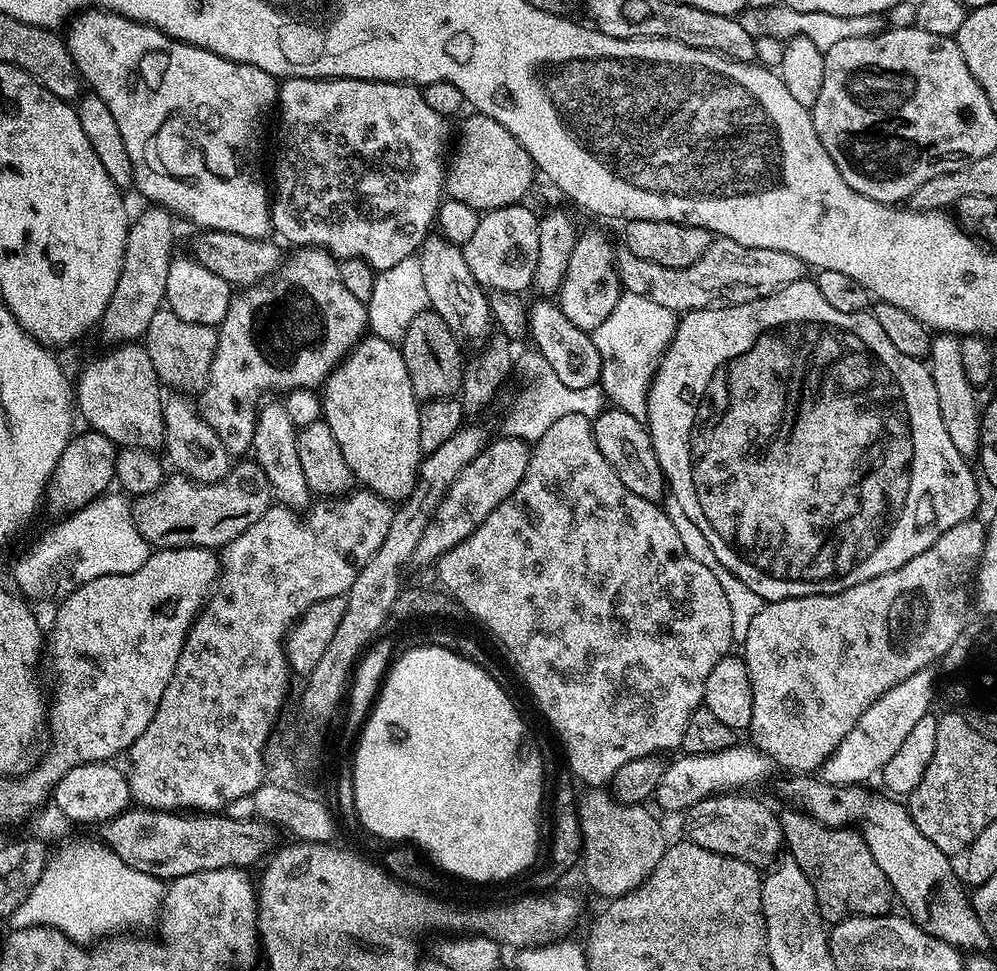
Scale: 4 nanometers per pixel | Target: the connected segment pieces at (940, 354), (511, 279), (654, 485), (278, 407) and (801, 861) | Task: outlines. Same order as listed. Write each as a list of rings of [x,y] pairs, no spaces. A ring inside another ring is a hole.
[[[952,334],[933,335],[932,345],[926,357],[928,373],[934,378],[934,390],[938,390],[938,410],[950,434],[950,442],[958,446],[965,458],[972,458],[980,451],[981,405],[976,405],[977,389],[966,378],[962,367],[962,353],[958,351],[959,339]]]
[[[519,202],[485,211],[478,222],[478,230],[474,230],[470,237],[470,242],[462,245],[470,274],[474,274],[474,278],[485,290],[524,294],[532,288],[534,265],[538,262],[540,221],[537,213],[534,214],[523,206]]]
[[[608,406],[592,420],[592,433],[594,442],[598,442],[598,450],[602,450],[602,458],[612,464],[612,469],[618,478],[622,478],[622,486],[626,486],[626,490],[634,490],[638,498],[663,501],[664,492],[666,496],[664,471],[656,457],[652,435],[649,434],[645,421],[634,418],[634,414],[626,414],[626,410]]]
[[[265,403],[256,414],[251,446],[254,459],[266,474],[275,499],[283,507],[293,510],[307,509],[314,494],[308,489],[306,474],[302,470],[302,462],[298,458],[298,442],[296,441],[298,429],[294,422],[290,422],[290,414],[286,414],[283,403],[267,404]]]
[[[784,810],[779,813],[780,829],[784,835],[783,847],[787,855],[796,861],[796,865],[810,878],[810,886],[814,886],[816,901],[820,907],[820,915],[828,922],[849,920],[852,916],[886,916],[893,911],[894,893],[886,874],[874,862],[874,854],[870,854],[870,846],[863,835],[852,828],[828,828],[810,818],[805,812]]]

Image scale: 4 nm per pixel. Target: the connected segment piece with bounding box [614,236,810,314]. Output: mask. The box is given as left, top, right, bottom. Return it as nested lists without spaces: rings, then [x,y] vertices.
[[[725,236],[713,239],[712,245],[690,266],[671,268],[658,266],[658,262],[646,262],[638,254],[630,254],[626,247],[617,247],[614,252],[616,273],[620,287],[630,294],[642,294],[658,306],[677,314],[695,312],[698,308],[707,308],[717,302],[725,305],[745,304],[766,298],[794,282],[805,279],[810,272],[809,265],[786,250],[762,250],[754,246],[742,246]]]

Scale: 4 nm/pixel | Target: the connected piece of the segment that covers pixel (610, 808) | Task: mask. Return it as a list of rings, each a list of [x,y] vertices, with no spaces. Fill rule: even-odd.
[[[588,790],[579,797],[580,829],[584,839],[582,869],[588,884],[603,898],[635,890],[658,866],[666,847],[660,824],[644,804],[624,804],[608,790]]]

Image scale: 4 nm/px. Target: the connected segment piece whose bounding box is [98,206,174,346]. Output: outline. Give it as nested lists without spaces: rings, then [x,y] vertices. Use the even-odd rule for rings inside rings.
[[[148,206],[137,220],[135,217],[129,223],[118,286],[114,286],[114,294],[110,294],[110,302],[98,325],[98,332],[109,340],[109,345],[139,341],[150,326],[150,318],[154,318],[165,303],[166,274],[170,274],[170,262],[174,259],[172,220],[173,213],[168,209]]]

